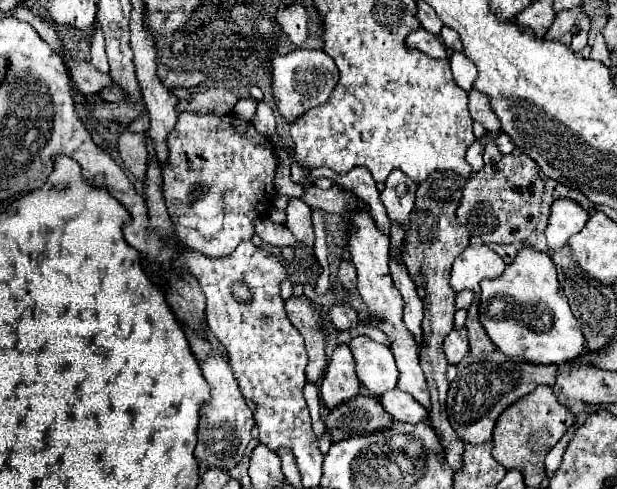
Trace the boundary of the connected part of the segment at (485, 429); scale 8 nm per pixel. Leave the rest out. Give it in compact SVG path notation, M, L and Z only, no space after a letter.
M472 364L462 368L450 382L446 412L448 420L466 444L486 444L492 438L496 418L512 402L530 394L538 384L552 386L558 366L532 366L532 364Z

